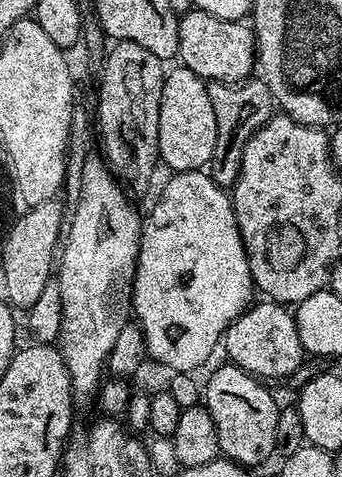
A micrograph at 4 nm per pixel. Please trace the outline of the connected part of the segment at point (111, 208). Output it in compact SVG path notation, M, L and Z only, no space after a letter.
M89 156L84 160L84 172L82 173L82 195L76 200L78 206L74 210L74 219L69 219L68 229L64 234L64 245L60 250L60 257L56 262L56 279L60 286L60 304L63 305L62 327L59 330L56 345L62 352L62 365L66 367L66 374L70 377L72 389L75 395L82 394L93 395L99 389L100 383L103 381L104 371L107 369L110 353L116 344L116 336L120 336L120 328L124 328L132 318L132 295L134 292L134 273L136 272L136 264L138 263L138 245L142 239L143 219L138 218L138 210L130 203L131 195L120 185L119 179L114 177L113 170L106 165L106 159L102 156Z

